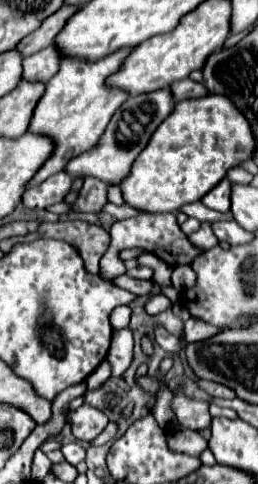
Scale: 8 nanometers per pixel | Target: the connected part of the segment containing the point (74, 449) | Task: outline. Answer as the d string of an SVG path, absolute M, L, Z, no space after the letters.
M79 442L65 444L65 446L61 448L61 452L63 452L65 460L67 460L69 464L73 464L73 466L77 466L81 460L85 460L85 448L83 448Z

